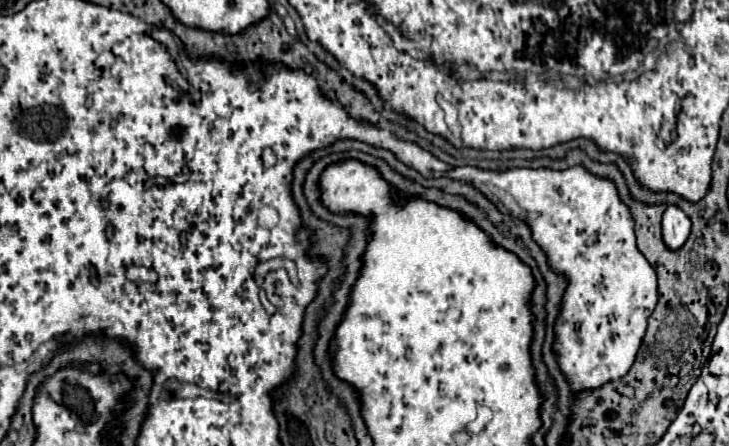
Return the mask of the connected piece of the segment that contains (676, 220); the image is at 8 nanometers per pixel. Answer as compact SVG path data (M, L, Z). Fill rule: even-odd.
M669 205L663 215L663 241L671 251L677 251L683 247L691 233L691 221L689 217L675 205Z

